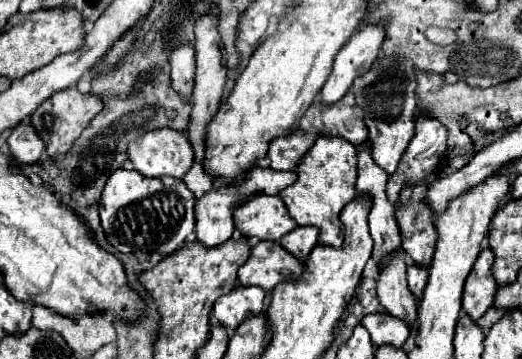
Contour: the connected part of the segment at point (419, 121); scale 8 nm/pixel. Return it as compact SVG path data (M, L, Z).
M416 114L416 136L412 138L408 150L400 160L400 168L390 176L386 194L392 204L398 200L398 194L406 182L422 182L422 178L438 166L440 158L446 152L448 130L436 120Z

